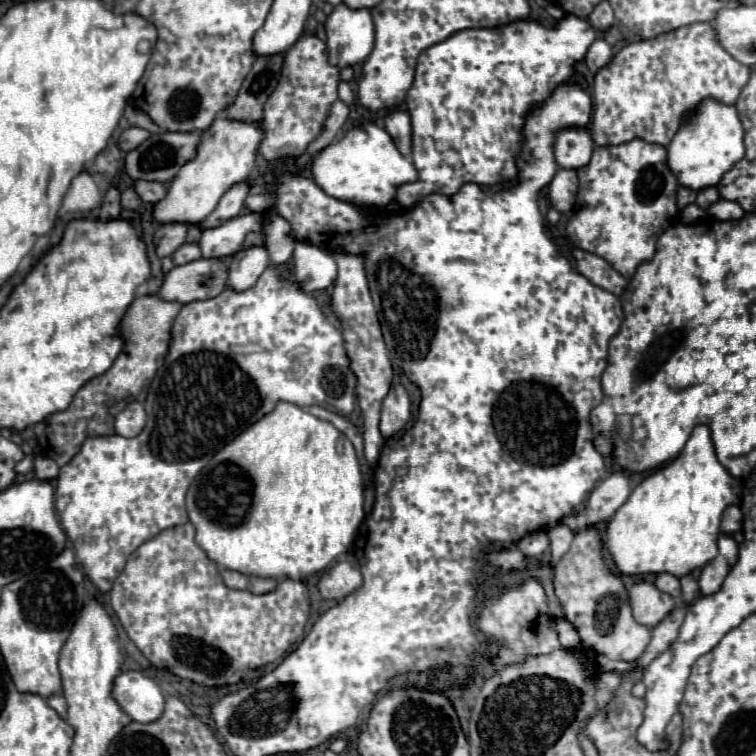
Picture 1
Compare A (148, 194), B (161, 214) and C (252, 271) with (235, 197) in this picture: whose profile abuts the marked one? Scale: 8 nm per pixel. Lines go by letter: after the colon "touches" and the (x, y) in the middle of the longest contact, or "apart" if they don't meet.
A: apart
B: touches (220, 198)
C: apart

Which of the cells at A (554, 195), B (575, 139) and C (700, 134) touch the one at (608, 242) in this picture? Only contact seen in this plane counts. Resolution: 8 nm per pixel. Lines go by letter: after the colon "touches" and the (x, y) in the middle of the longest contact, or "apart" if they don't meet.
A: touches (576, 192)
B: touches (589, 159)
C: touches (670, 168)

